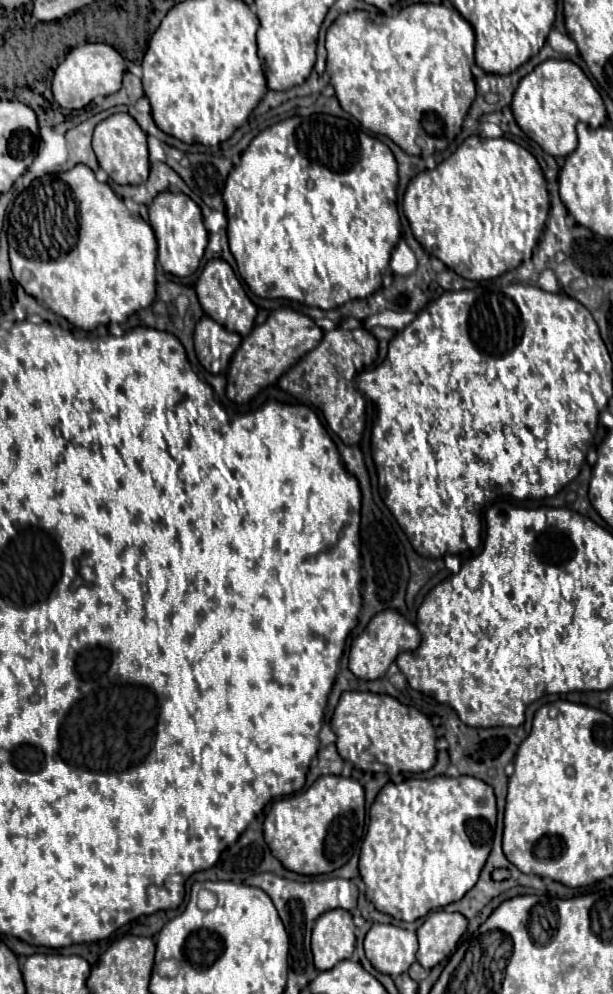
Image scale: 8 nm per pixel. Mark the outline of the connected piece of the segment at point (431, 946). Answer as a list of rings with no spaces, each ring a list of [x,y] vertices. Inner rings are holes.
[[[430,912],[424,924],[418,928],[418,962],[426,970],[440,964],[456,950],[466,926],[466,918],[458,912]]]

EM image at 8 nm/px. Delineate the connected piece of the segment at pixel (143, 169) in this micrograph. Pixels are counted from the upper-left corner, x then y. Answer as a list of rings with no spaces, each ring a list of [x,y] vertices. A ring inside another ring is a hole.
[[[112,114],[106,120],[102,120],[94,128],[92,136],[92,148],[98,158],[100,168],[116,182],[116,184],[142,184],[148,178],[148,146],[146,146],[146,134],[130,118],[130,114]]]

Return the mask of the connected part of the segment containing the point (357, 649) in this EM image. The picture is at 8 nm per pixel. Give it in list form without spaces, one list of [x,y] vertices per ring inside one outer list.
[[[382,610],[368,622],[364,632],[352,642],[352,646],[350,646],[350,670],[360,680],[382,678],[382,676],[386,676],[388,666],[396,660],[396,656],[400,652],[418,648],[420,640],[422,640],[422,634],[416,628],[416,624],[406,620],[398,610]]]

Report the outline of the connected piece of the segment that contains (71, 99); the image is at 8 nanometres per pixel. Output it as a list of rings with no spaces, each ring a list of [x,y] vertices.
[[[84,44],[74,48],[66,60],[56,68],[52,80],[52,92],[62,108],[78,110],[90,104],[96,96],[108,96],[122,88],[124,58],[108,44]]]

